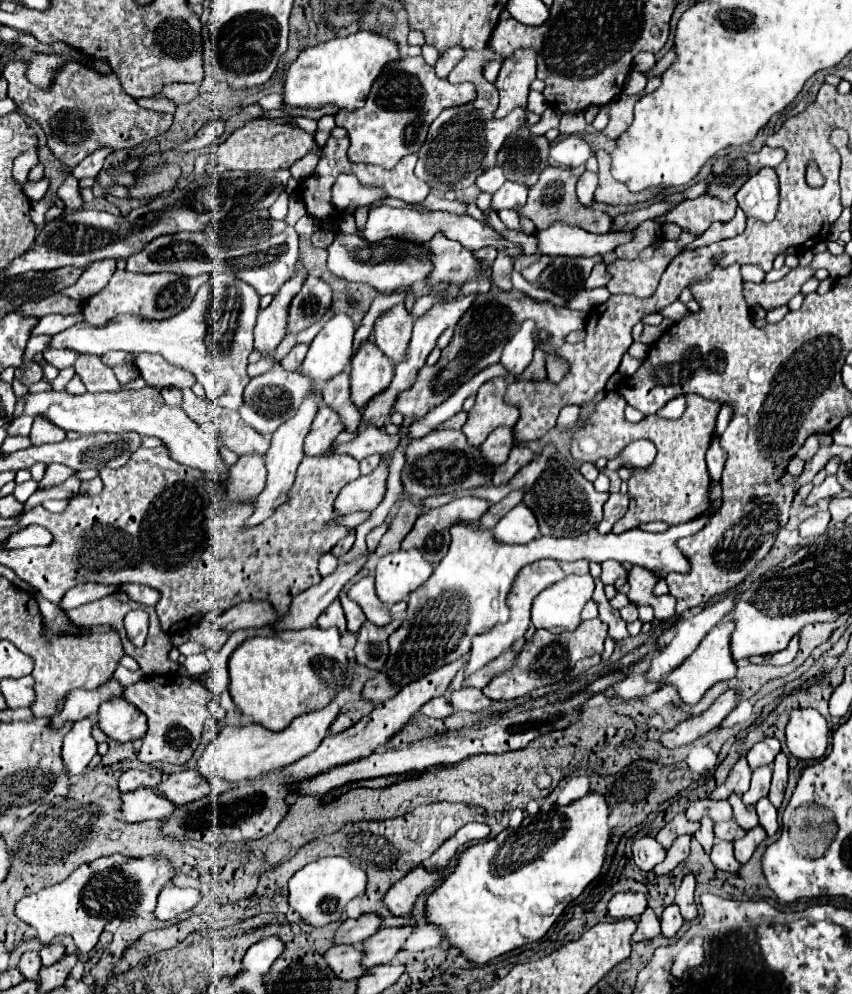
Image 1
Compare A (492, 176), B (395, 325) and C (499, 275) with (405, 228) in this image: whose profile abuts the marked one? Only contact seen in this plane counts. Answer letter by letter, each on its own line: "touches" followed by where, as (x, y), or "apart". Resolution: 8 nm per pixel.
A: apart
B: apart
C: touches (506, 255)

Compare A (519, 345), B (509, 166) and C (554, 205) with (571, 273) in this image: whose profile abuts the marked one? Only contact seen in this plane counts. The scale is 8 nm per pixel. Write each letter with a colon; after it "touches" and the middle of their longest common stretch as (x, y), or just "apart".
A: apart
B: apart
C: apart

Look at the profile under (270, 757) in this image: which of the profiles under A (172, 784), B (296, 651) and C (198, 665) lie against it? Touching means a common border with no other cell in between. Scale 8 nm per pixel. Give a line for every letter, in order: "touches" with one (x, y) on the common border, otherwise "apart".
A: touches (204, 778)
B: touches (292, 719)
C: apart

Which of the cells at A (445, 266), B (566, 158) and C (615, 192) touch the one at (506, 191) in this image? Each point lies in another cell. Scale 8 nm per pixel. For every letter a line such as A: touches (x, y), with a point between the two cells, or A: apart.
A: apart
B: apart
C: apart

